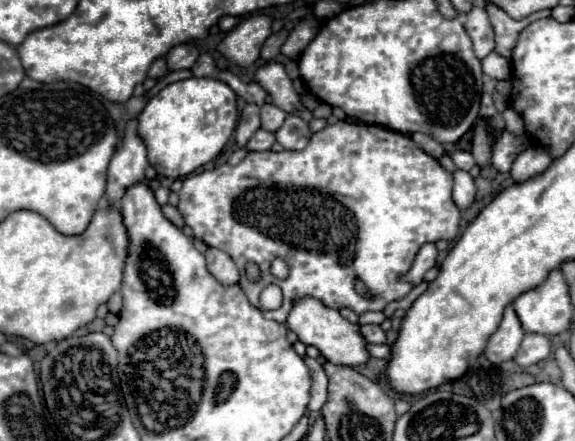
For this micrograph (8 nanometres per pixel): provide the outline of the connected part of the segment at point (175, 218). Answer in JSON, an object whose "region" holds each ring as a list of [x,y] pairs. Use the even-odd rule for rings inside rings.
{"region":[[[166,204],[166,206],[162,206],[162,212],[164,212],[164,216],[166,216],[174,226],[184,228],[184,218],[182,218],[182,214],[178,212],[178,208],[176,208],[176,206]]]}

